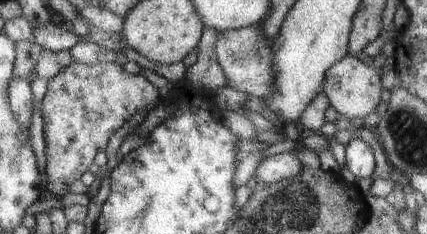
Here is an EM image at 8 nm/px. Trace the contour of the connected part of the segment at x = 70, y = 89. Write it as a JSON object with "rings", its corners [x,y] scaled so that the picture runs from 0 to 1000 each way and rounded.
{"rings":[[[166,261],[155,291],[115,338],[110,393],[98,427],[96,496],[103,517],[101,581],[108,611],[108,726],[112,752],[108,803],[117,842],[141,846],[159,821],[164,786],[187,765],[192,744],[215,709],[225,658],[246,641],[253,598],[276,547],[283,547],[314,487],[347,483],[356,470],[377,410],[370,376],[340,338],[335,316],[304,316],[288,299],[288,282],[258,265],[215,265],[187,274]]]}

